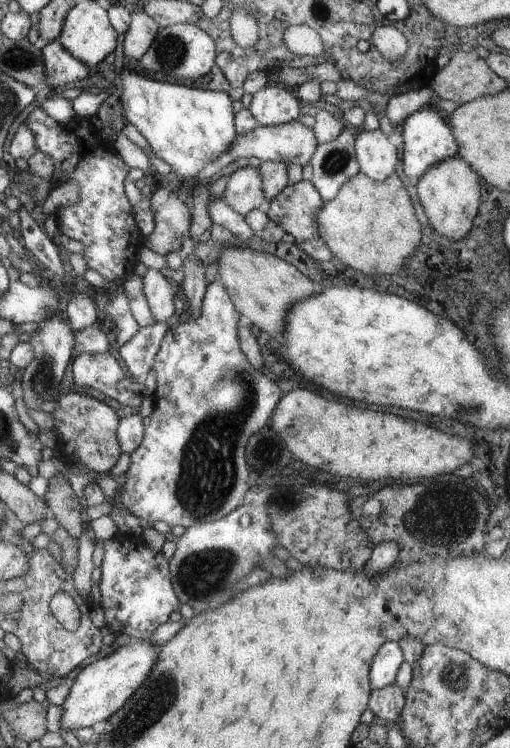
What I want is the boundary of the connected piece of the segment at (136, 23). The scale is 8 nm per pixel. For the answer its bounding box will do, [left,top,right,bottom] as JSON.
[122,11,159,61]

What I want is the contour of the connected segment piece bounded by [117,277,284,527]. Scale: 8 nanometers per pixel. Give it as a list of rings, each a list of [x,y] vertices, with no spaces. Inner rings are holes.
[[[216,277],[215,281],[207,286],[205,295],[202,299],[201,311],[197,319],[188,319],[184,322],[179,322],[175,327],[166,331],[162,339],[160,348],[156,353],[153,368],[156,372],[157,387],[152,395],[154,400],[154,409],[150,416],[143,418],[145,431],[142,442],[138,448],[130,455],[130,464],[124,478],[118,486],[120,490],[120,498],[117,500],[122,503],[124,509],[130,511],[134,516],[137,516],[143,524],[151,525],[153,522],[166,522],[168,526],[185,526],[189,527],[200,523],[209,523],[232,512],[235,508],[242,506],[244,494],[250,488],[248,486],[248,466],[244,457],[244,449],[248,439],[254,432],[258,432],[265,424],[270,422],[271,414],[276,408],[276,404],[280,397],[284,394],[280,388],[276,386],[276,382],[272,382],[268,376],[264,376],[264,371],[256,370],[246,360],[246,356],[240,350],[239,336],[237,330],[242,321],[241,314],[236,310],[236,307],[231,301],[230,295],[227,293],[227,288]]]

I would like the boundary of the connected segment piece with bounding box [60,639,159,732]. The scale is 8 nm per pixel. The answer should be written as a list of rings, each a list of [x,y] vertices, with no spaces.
[[[133,639],[130,644],[118,647],[110,656],[96,659],[77,671],[68,696],[61,704],[60,728],[65,732],[75,731],[84,727],[92,727],[96,722],[107,721],[124,706],[134,691],[142,686],[142,681],[145,681],[149,675],[158,653],[159,648],[147,640]]]

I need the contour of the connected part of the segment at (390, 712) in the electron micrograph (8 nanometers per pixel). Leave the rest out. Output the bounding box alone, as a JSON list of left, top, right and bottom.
[369,683,405,724]

